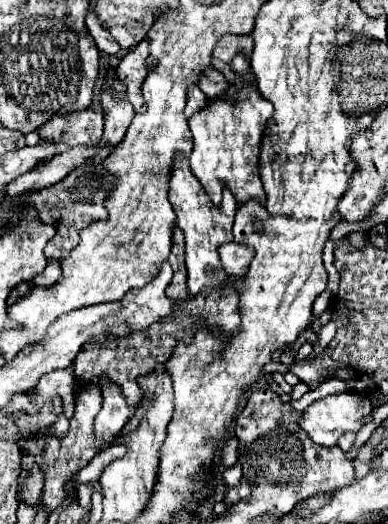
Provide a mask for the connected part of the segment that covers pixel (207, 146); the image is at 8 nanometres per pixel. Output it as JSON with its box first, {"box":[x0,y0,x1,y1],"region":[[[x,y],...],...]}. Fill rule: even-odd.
{"box":[189,54,274,206],"region":[[[241,54],[235,56],[233,58],[233,70],[239,74],[239,77],[249,81],[248,84],[244,87],[233,86],[229,96],[211,100],[205,110],[201,110],[199,114],[189,118],[189,128],[191,128],[191,134],[193,134],[193,152],[191,152],[191,158],[189,158],[191,172],[201,182],[205,192],[209,194],[213,206],[221,204],[221,196],[223,196],[225,188],[235,196],[237,204],[245,204],[247,200],[257,200],[263,206],[265,204],[265,192],[263,192],[263,184],[259,173],[260,143],[264,126],[271,118],[274,109],[268,100],[260,96],[256,84],[252,82],[254,75],[252,74],[249,59],[243,58]]]}

